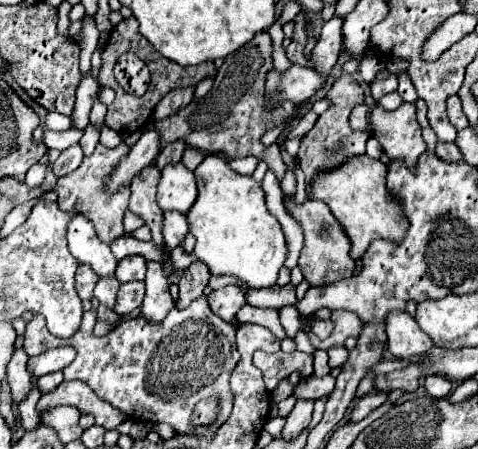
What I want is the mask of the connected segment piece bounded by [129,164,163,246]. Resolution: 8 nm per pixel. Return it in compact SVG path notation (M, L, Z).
M149 164L145 166L131 182L131 200L129 200L129 210L139 214L145 224L153 232L153 240L161 246L161 216L163 210L157 206L155 192L157 192L157 180L161 178L161 172L157 166Z

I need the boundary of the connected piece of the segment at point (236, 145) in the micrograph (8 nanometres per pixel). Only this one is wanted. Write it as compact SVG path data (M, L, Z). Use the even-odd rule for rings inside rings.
M267 32L255 34L251 42L231 52L225 58L223 66L217 70L209 98L199 98L189 106L181 108L177 114L159 120L161 138L165 138L165 144L183 140L187 142L189 148L197 148L207 154L223 154L227 158L255 156L259 160L267 160L269 168L275 172L277 180L281 182L285 176L285 166L281 164L279 150L267 150L267 146L261 144L261 136L265 130L285 122L293 110L293 104L281 102L271 110L265 108L267 106L265 80L267 74L273 70L271 52L273 52L273 44Z

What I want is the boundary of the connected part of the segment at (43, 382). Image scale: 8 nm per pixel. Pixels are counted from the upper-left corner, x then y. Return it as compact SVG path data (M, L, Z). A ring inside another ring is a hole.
M53 372L53 374L47 374L45 378L39 378L37 388L41 394L47 394L49 390L55 390L55 386L59 386L61 382L63 382L63 372Z

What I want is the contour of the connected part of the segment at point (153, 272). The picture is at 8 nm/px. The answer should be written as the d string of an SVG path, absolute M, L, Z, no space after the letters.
M147 262L145 284L147 284L147 292L145 292L141 314L147 320L161 322L165 314L173 308L173 298L169 294L169 286L171 286L169 276L165 274L159 262Z

